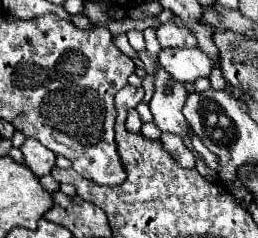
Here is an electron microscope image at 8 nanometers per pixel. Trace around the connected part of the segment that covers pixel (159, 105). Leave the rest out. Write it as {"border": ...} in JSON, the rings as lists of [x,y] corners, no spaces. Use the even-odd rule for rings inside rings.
{"border":[[[157,67],[157,79],[155,79],[155,95],[149,103],[153,121],[161,129],[161,133],[173,133],[181,139],[185,139],[187,145],[191,145],[191,127],[187,125],[181,107],[185,103],[187,91],[183,85],[171,81],[163,69]]]}

